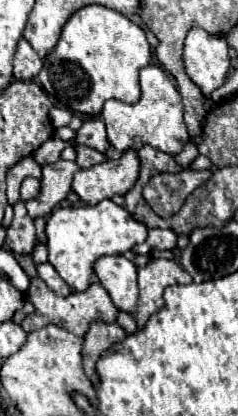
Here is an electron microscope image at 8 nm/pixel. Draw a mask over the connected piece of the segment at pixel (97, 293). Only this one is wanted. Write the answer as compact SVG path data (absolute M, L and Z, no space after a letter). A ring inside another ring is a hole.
M35 277L35 279L31 279L31 287L29 287L29 291L25 293L25 299L27 301L31 301L33 305L35 305L35 313L31 313L31 315L27 315L25 317L25 321L21 323L21 327L27 331L27 333L31 333L31 331L37 331L37 329L41 329L41 327L45 327L45 325L59 325L59 327L63 327L63 329L67 329L67 331L71 331L71 333L75 333L77 337L85 337L85 333L89 331L89 325L93 323L93 321L103 321L103 323L115 323L115 319L117 319L117 309L115 309L115 305L111 303L111 297L107 295L107 291L99 285L99 283L91 283L91 287L87 289L87 291L83 291L83 293L71 293L69 297L59 297L59 295L55 295L45 283L43 283L43 279L39 279L39 277Z

